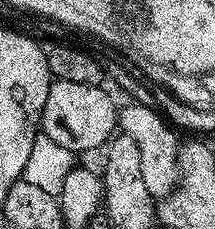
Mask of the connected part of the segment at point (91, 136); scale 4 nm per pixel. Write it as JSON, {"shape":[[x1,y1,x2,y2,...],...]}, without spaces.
{"shape":[[69,80,52,81,49,92,45,94,45,108,41,115,41,133,49,136,53,144,61,144,61,148,69,148,76,152,95,150,106,147,117,130,117,105,109,95,103,91,102,85,69,84]]}

